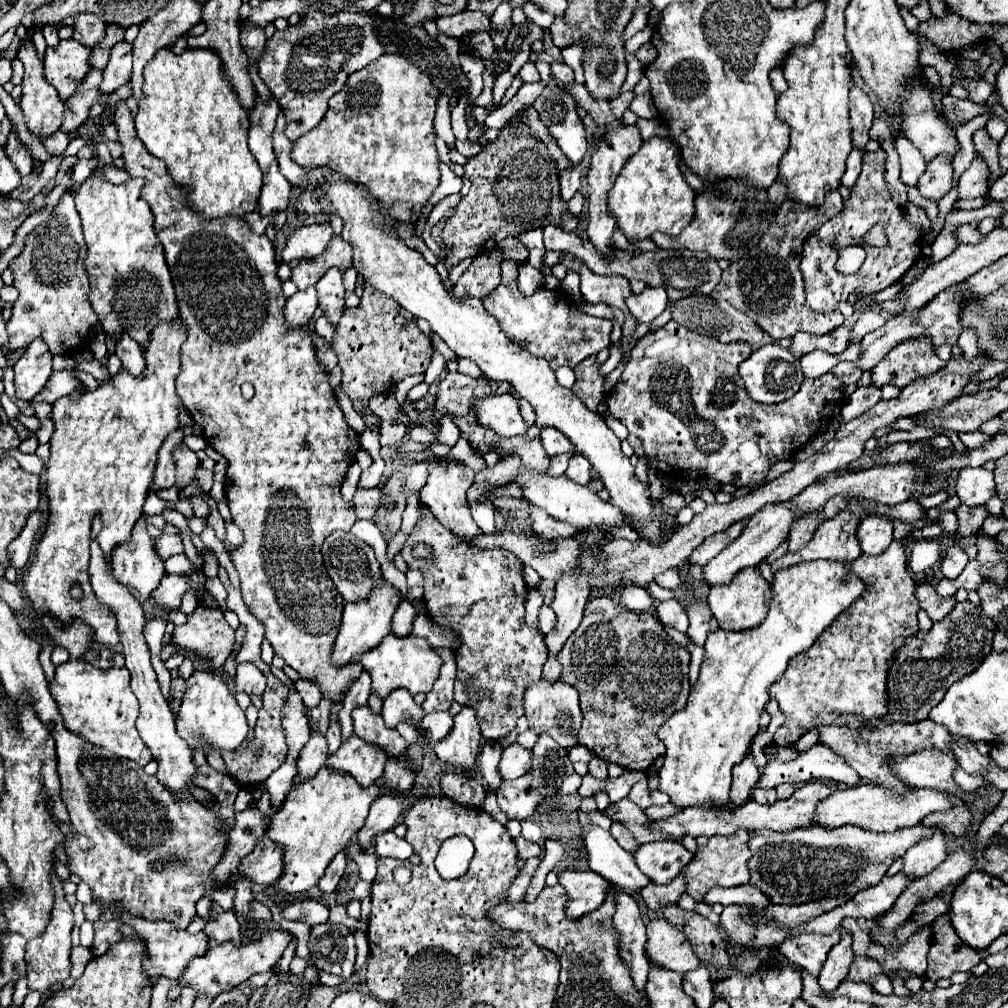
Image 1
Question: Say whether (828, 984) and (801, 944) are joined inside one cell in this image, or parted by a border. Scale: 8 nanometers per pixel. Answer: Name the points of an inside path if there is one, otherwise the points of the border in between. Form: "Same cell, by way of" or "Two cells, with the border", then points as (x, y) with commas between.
Two cells, with the border (818, 976), (820, 974), (821, 968), (823, 967), (823, 964), (826, 962), (828, 953), (831, 951), (831, 948), (836, 943), (840, 942), (842, 931)

